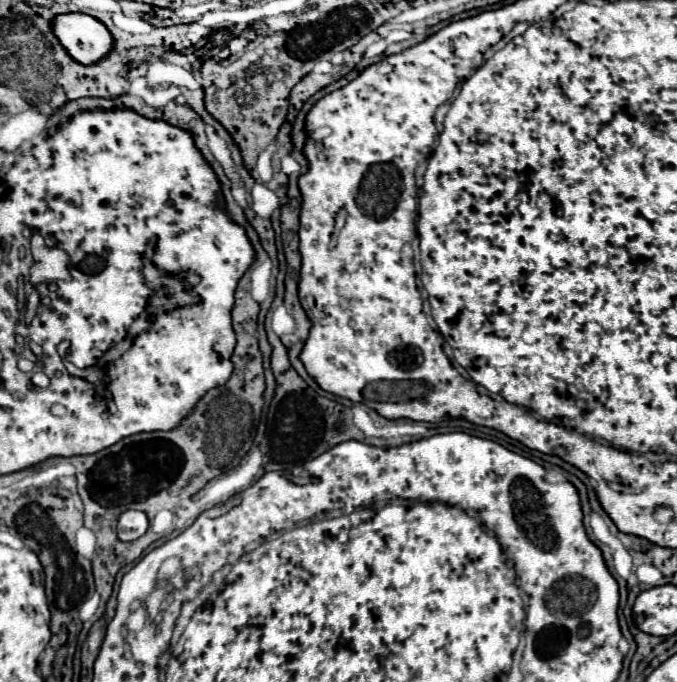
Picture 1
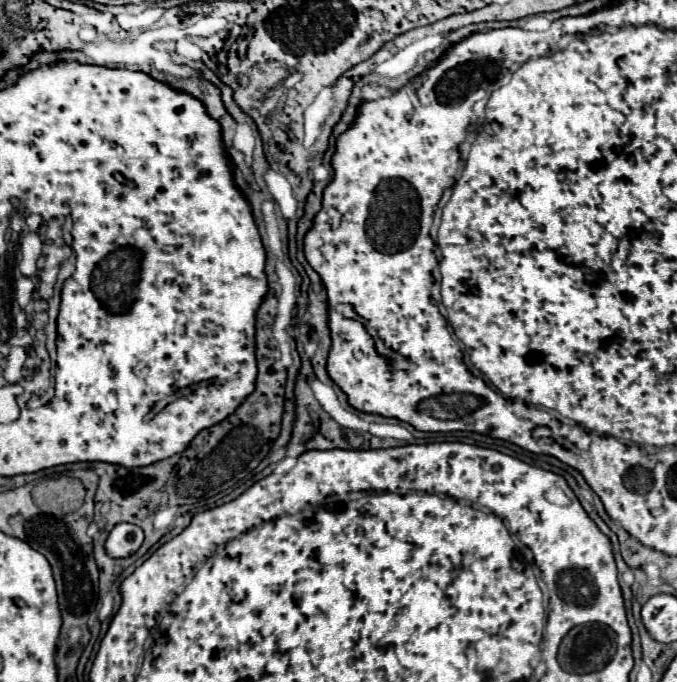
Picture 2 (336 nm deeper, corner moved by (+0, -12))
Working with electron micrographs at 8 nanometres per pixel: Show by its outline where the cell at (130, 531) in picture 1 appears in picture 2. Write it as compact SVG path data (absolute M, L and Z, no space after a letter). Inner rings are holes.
M121 522L109 532L105 548L107 554L113 558L127 558L135 554L141 544L143 544L143 530L135 524Z

